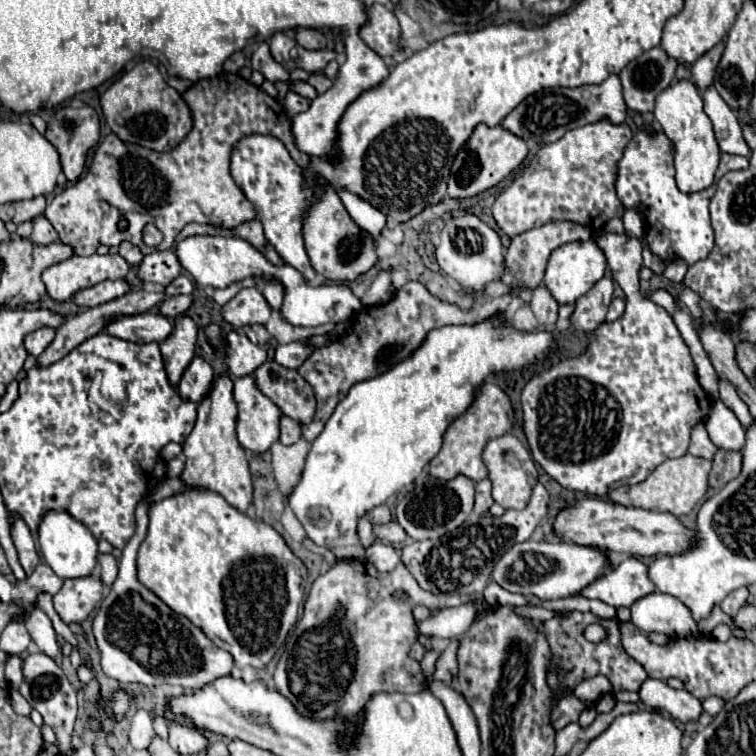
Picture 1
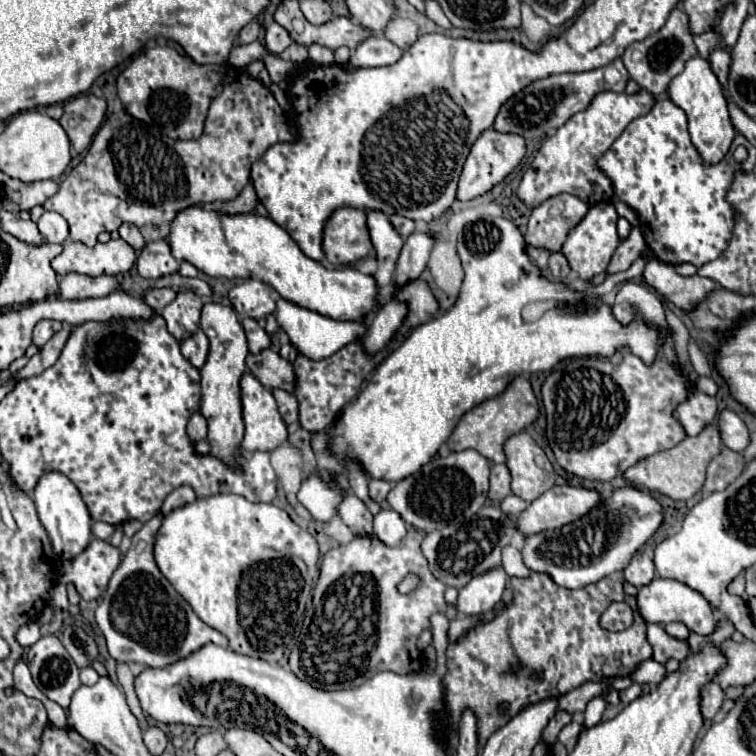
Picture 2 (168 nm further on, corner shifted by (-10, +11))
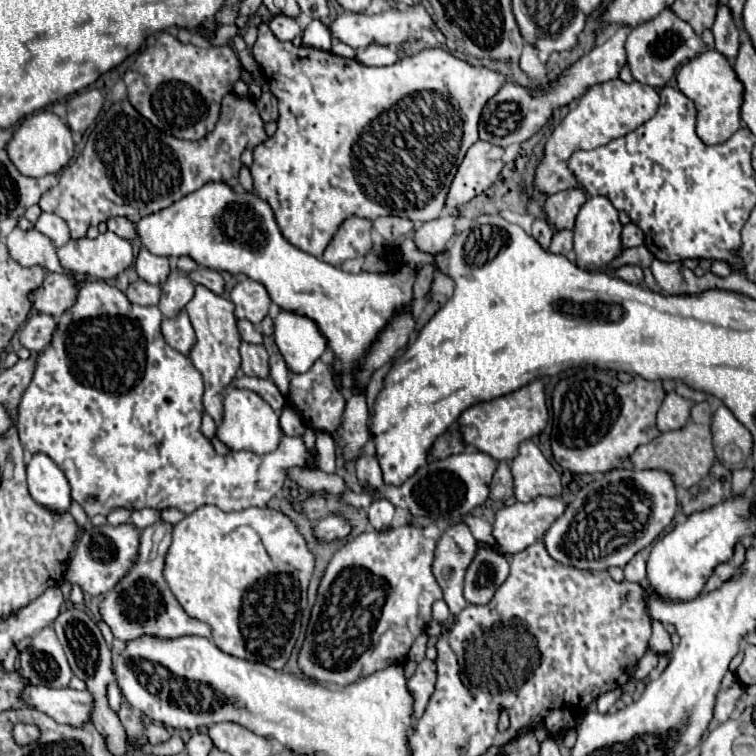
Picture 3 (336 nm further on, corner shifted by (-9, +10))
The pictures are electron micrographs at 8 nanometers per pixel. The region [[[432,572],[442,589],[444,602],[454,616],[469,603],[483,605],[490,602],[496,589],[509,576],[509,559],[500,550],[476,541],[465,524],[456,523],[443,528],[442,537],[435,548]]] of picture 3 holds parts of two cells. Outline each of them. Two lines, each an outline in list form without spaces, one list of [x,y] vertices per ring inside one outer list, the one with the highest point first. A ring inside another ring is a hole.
[[[456,523],[443,528],[442,537],[435,548],[432,572],[452,616],[459,614],[469,604],[464,599],[463,584],[466,569],[475,555],[476,542],[465,524]]]
[[[482,541],[476,545],[474,558],[466,569],[463,595],[469,603],[483,605],[490,602],[496,589],[508,578],[509,559]]]

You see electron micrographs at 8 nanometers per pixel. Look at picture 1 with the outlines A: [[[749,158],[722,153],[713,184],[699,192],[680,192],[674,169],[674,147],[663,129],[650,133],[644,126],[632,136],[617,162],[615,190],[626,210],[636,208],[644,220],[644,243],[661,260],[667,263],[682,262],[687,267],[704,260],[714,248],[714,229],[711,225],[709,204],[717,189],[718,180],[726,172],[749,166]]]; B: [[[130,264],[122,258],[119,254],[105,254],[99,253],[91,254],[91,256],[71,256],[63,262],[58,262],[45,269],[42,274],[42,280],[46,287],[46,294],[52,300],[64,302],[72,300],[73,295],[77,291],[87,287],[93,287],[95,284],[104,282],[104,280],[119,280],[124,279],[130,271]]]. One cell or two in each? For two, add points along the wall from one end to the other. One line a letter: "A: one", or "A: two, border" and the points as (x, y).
A: one
B: one

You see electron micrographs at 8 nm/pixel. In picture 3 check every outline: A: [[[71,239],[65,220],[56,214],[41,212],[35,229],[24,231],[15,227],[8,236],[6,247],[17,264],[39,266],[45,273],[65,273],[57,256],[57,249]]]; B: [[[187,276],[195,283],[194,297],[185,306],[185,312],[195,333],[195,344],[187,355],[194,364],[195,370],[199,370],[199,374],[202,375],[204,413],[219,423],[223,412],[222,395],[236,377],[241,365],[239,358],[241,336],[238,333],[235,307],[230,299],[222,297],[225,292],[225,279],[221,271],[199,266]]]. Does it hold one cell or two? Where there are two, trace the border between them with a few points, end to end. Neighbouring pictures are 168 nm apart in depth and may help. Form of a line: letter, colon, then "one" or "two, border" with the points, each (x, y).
A: two, border (35, 229), (43, 233), (57, 248)
B: two, border (195, 284), (201, 283), (221, 295)

